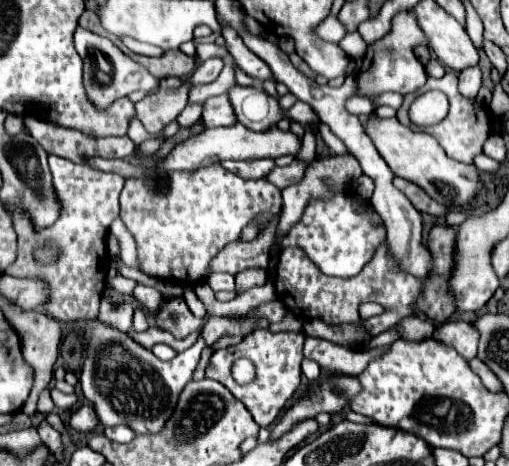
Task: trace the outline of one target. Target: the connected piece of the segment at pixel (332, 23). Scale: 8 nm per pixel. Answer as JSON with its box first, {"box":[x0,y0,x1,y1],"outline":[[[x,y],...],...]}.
{"box":[318,16,346,42],"outline":[[[328,16],[324,22],[322,22],[322,26],[318,28],[318,32],[320,32],[320,38],[324,38],[324,40],[334,40],[334,42],[340,42],[344,36],[346,36],[346,26],[338,20],[338,16]]]}

